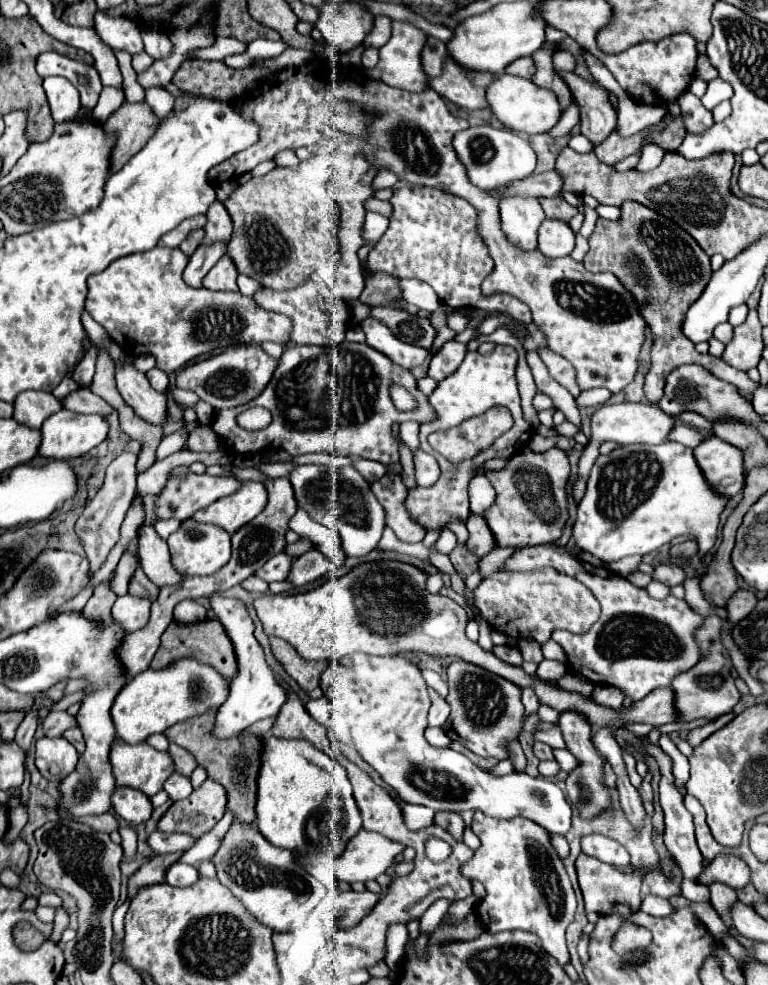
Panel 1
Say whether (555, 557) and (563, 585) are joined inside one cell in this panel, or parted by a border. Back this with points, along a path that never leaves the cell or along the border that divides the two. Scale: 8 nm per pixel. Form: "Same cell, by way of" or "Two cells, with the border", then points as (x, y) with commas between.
Two cells, with the border (519, 572), (554, 568), (560, 573), (565, 573), (581, 581), (581, 584), (584, 584), (591, 591), (591, 594), (599, 603)

